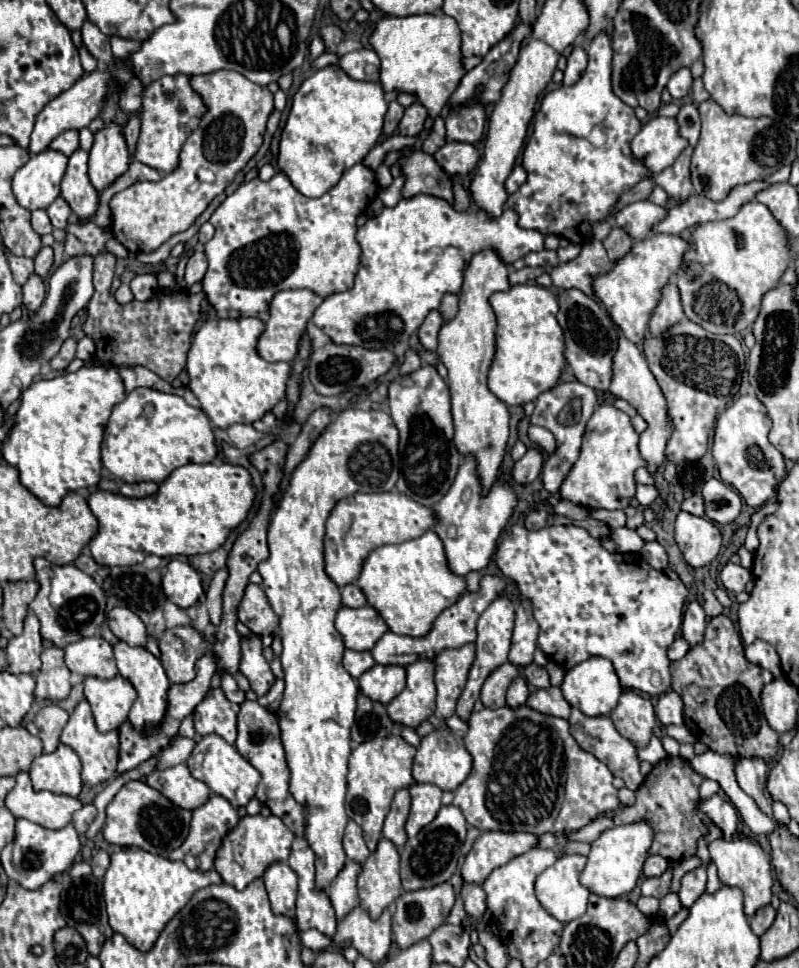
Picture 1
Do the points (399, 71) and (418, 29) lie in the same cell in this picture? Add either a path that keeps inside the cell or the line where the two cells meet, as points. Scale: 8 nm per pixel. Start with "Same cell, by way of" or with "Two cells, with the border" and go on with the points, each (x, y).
Same cell, by way of (407, 49)

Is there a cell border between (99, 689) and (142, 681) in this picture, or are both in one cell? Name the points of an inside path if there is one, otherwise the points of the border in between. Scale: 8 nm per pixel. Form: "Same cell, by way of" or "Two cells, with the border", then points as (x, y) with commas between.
Two cells, with the border (119, 673), (120, 676), (123, 676), (134, 686), (137, 692), (137, 700), (128, 714), (127, 721)

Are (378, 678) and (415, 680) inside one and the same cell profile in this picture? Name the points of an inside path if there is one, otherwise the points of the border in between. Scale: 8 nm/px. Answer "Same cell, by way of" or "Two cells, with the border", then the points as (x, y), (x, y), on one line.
Two cells, with the border (386, 705), (388, 705), (394, 698), (396, 698), (398, 694), (401, 694), (402, 690), (406, 688), (405, 667)

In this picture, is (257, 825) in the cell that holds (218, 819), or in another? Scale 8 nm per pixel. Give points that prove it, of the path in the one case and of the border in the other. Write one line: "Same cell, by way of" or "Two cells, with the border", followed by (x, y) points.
Two cells, with the border (214, 869), (216, 854), (217, 851), (220, 849), (220, 846), (222, 845), (222, 840), (230, 833), (230, 830), (233, 830), (238, 825), (239, 819)

